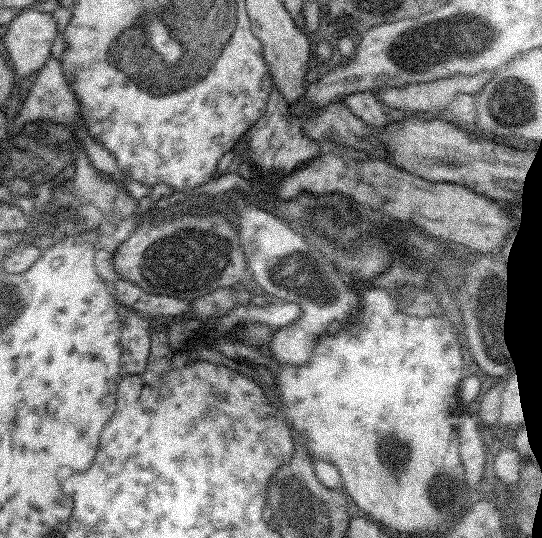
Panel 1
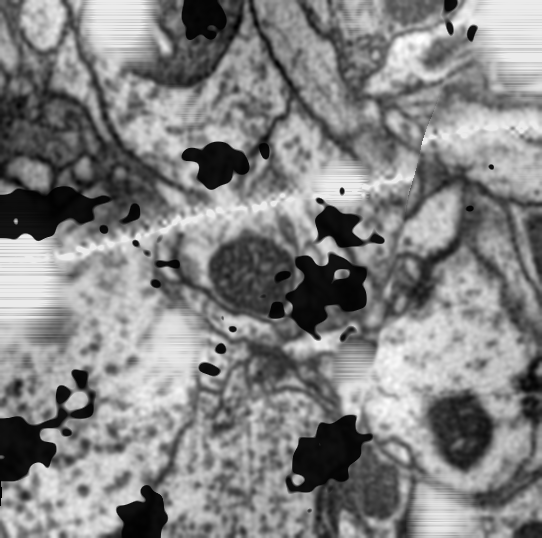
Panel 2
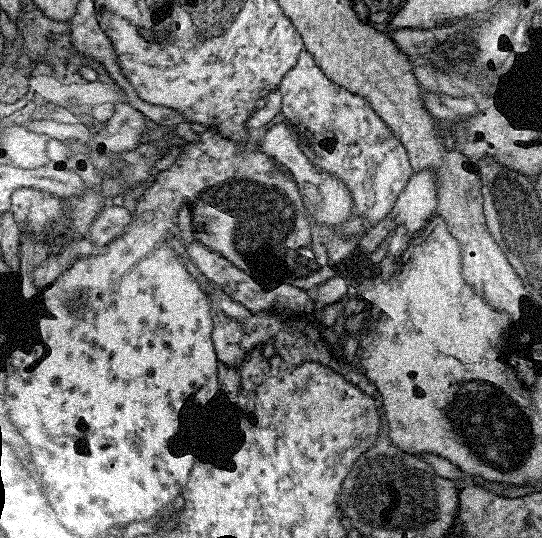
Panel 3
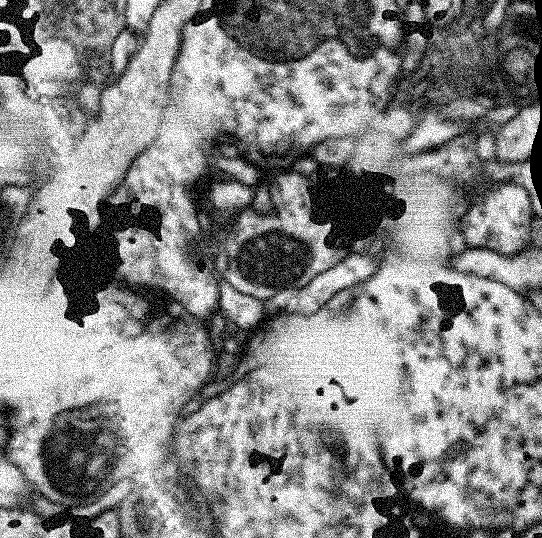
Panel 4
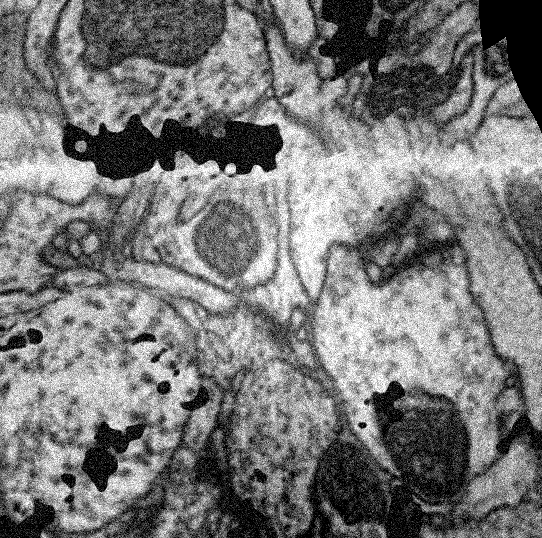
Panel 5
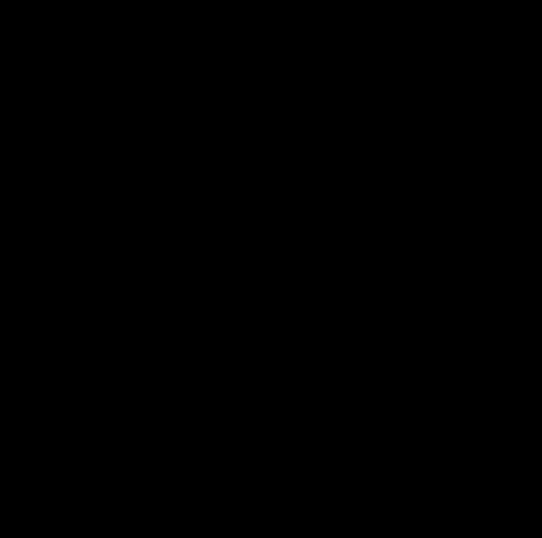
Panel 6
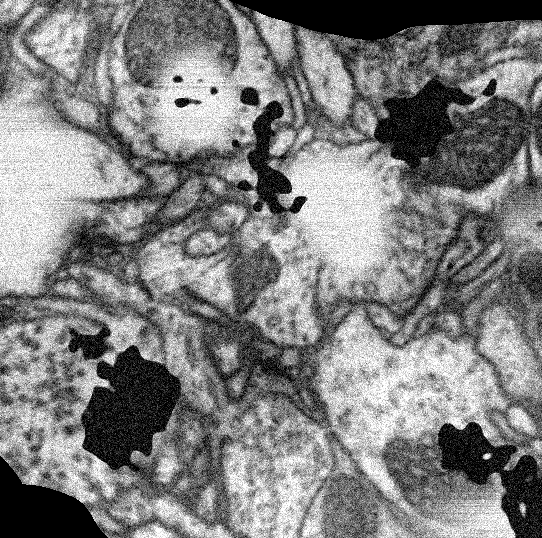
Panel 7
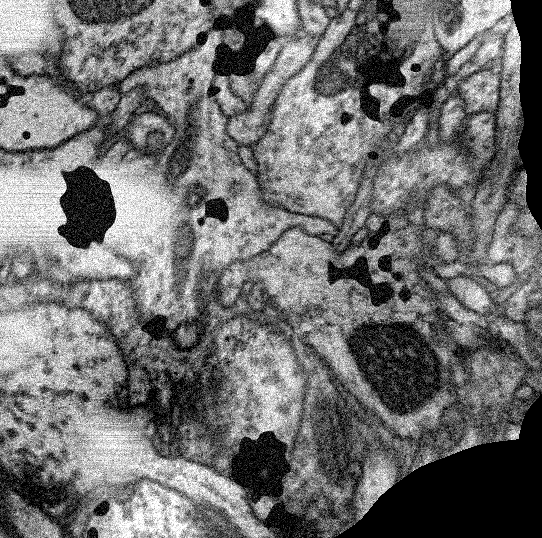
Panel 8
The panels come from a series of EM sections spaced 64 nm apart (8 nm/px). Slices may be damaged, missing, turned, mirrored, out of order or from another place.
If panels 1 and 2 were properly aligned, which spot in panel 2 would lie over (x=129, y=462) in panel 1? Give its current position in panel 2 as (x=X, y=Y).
(x=203, y=467)

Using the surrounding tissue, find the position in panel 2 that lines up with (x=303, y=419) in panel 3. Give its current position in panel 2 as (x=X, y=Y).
(x=280, y=436)

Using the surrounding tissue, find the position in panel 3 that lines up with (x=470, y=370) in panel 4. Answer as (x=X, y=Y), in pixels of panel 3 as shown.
(x=107, y=366)

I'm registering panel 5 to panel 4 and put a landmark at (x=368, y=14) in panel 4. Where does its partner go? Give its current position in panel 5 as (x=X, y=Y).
(x=88, y=30)

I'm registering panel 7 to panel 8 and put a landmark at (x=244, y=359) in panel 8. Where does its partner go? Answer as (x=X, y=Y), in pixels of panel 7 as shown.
(x=280, y=438)

